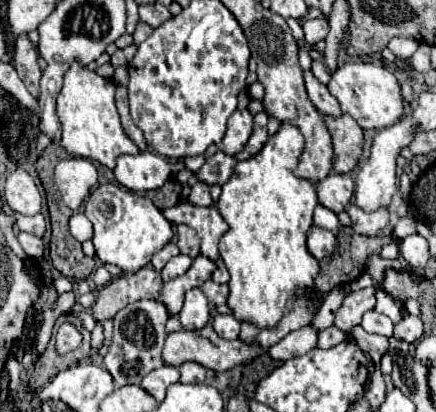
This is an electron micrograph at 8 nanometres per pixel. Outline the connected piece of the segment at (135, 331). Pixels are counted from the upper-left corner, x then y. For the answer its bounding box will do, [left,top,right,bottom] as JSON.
[102,301,168,387]

